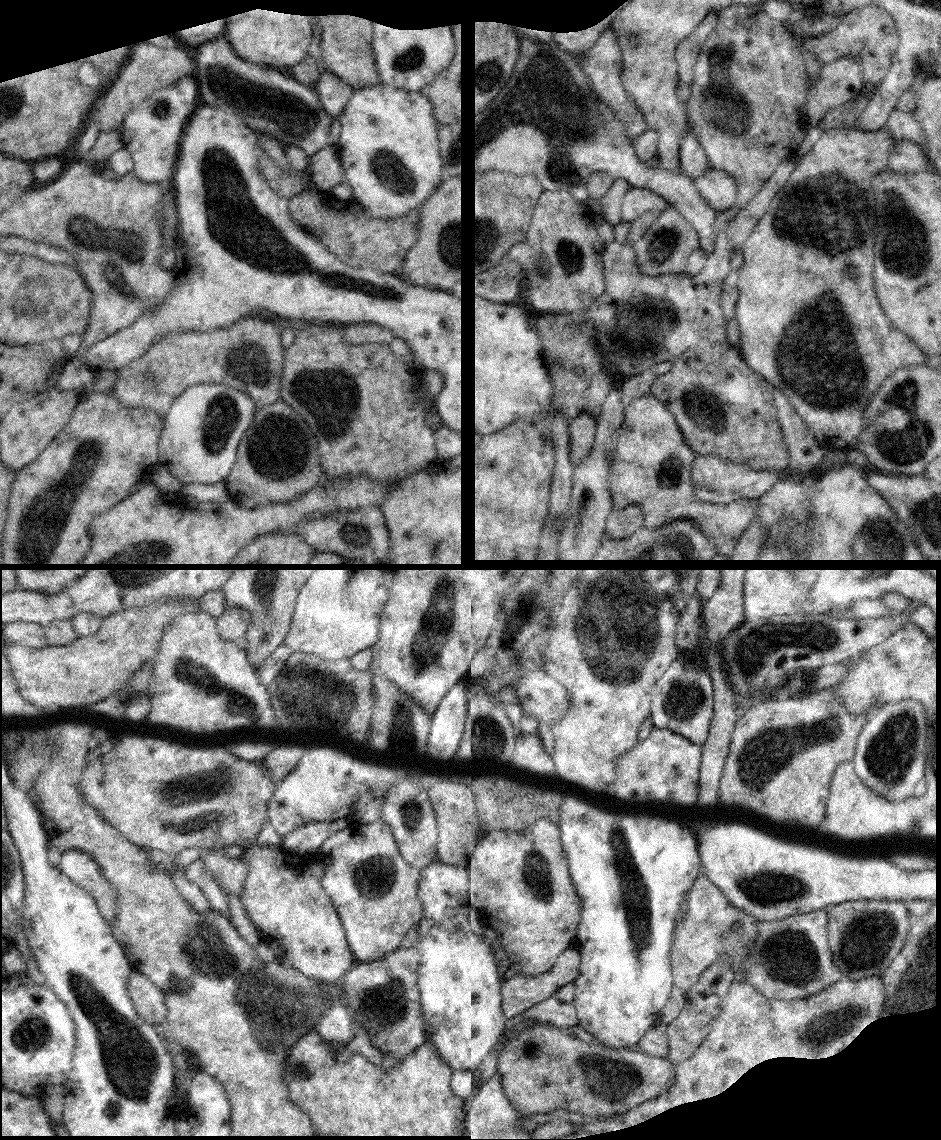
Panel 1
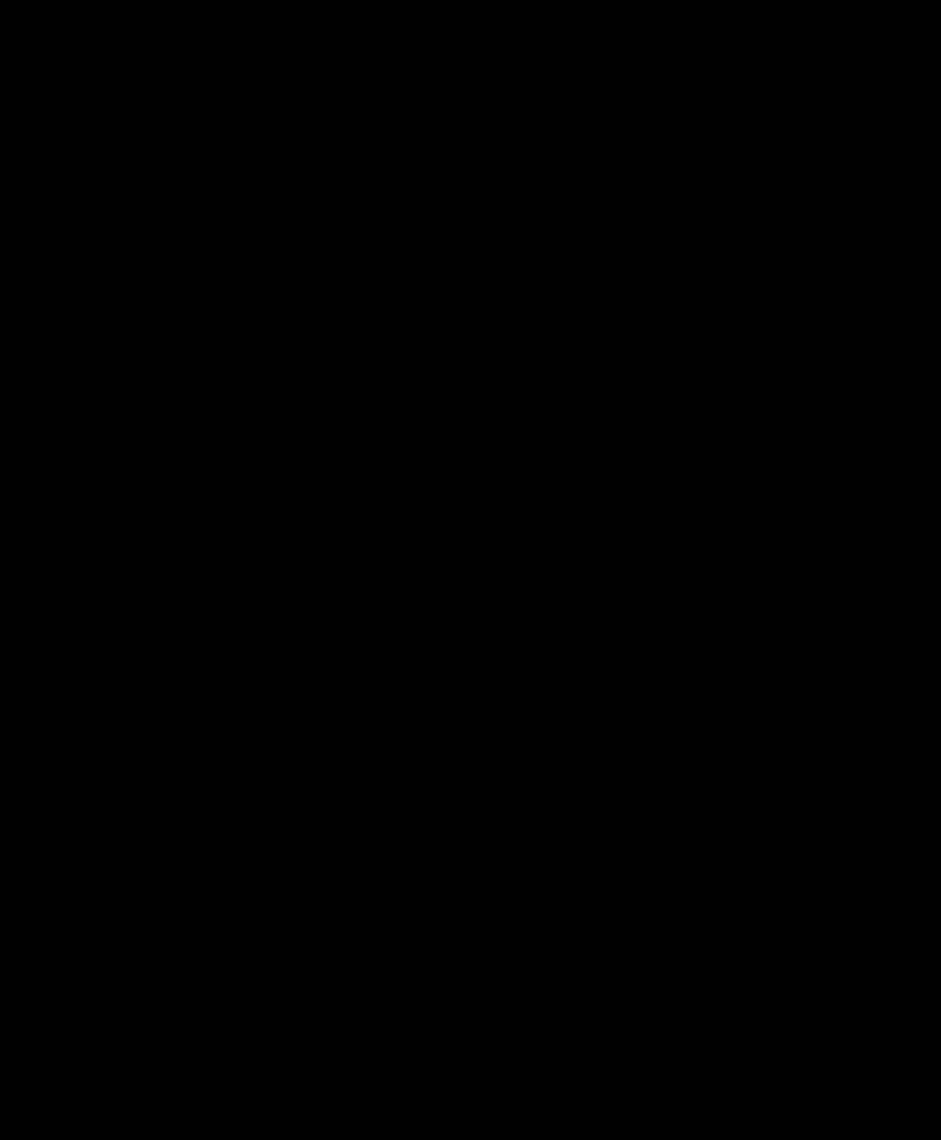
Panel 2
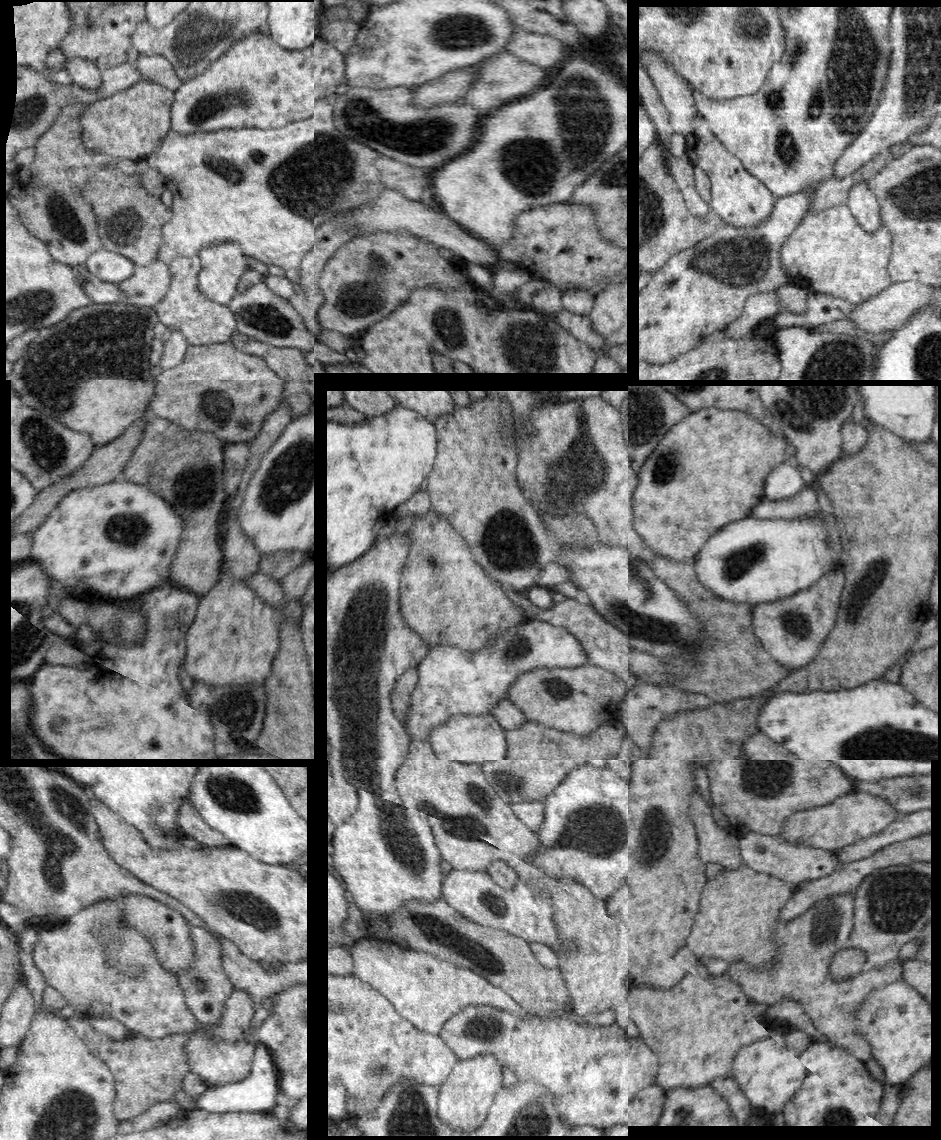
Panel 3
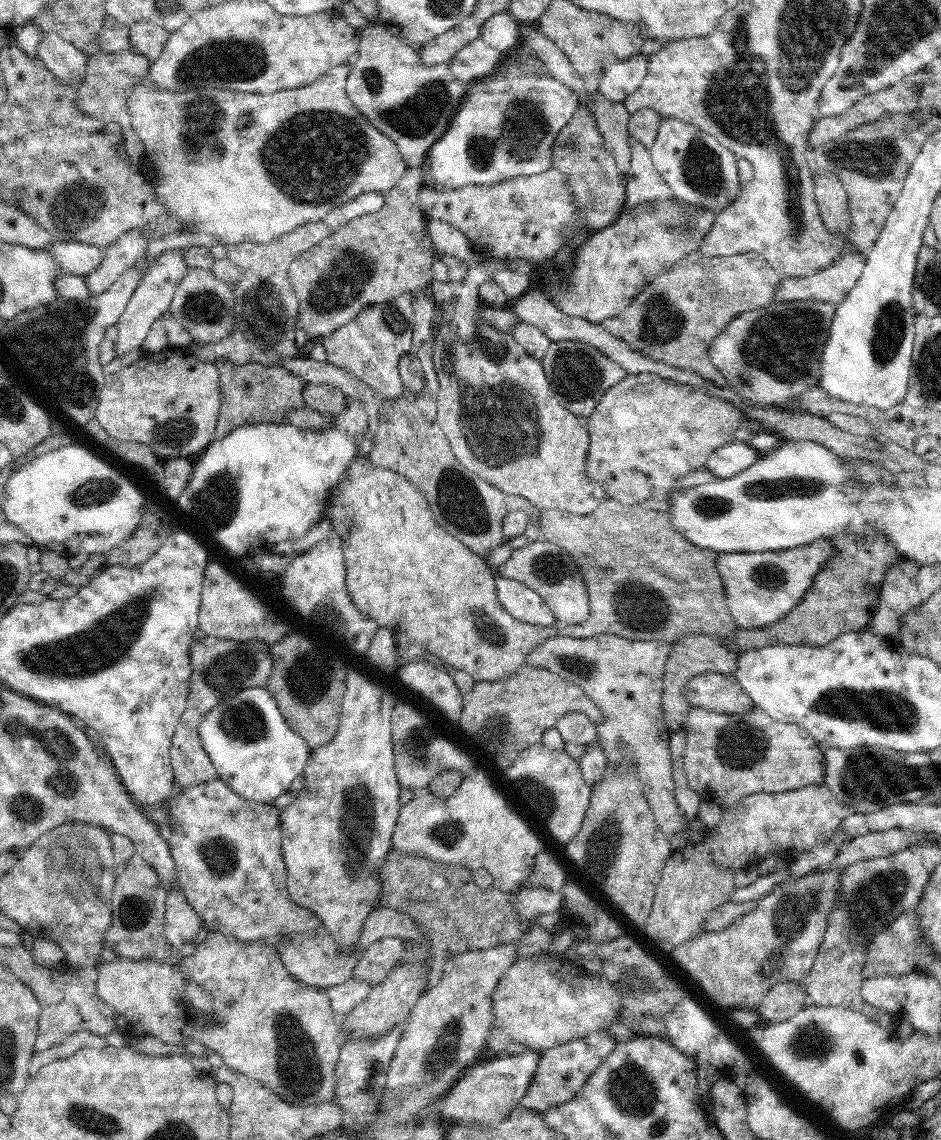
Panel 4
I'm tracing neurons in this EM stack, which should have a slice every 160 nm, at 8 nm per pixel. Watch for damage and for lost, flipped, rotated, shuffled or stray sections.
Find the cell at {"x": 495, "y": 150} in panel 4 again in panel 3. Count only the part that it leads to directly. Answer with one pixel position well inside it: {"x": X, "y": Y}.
{"x": 545, "y": 145}

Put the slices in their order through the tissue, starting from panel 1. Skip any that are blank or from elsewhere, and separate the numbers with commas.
1, 4, 3

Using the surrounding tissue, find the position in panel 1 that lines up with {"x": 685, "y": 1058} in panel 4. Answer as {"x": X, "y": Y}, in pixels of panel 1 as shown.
{"x": 26, "y": 919}

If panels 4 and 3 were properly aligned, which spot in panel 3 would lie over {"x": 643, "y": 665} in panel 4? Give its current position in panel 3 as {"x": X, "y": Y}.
{"x": 682, "y": 716}

